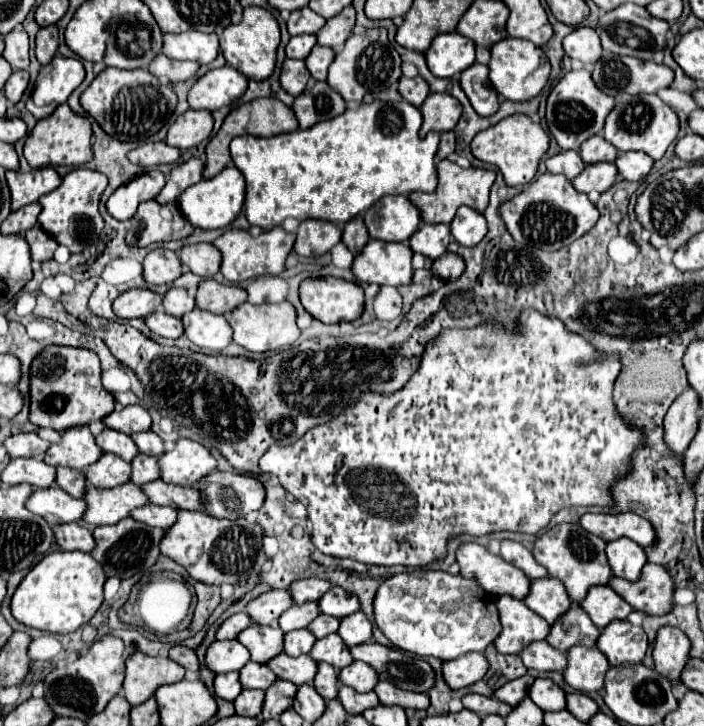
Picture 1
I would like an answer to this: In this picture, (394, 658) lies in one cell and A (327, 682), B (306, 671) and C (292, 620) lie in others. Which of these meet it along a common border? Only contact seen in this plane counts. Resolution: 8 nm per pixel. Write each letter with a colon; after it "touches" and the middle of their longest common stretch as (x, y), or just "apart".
A: apart
B: apart
C: apart

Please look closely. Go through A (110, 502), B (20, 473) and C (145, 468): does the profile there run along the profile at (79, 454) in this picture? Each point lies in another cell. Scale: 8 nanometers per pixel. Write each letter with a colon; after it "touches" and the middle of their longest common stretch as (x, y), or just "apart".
A: apart
B: touches (49, 464)
C: apart

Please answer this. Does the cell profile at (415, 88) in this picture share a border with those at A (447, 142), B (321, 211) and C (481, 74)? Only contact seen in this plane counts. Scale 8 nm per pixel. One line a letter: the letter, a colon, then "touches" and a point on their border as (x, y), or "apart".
A: apart
B: touches (408, 101)
C: apart

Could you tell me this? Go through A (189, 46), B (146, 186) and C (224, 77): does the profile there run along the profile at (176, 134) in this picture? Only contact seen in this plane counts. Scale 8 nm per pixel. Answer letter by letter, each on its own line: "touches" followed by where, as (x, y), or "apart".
A: apart
B: apart
C: touches (201, 109)

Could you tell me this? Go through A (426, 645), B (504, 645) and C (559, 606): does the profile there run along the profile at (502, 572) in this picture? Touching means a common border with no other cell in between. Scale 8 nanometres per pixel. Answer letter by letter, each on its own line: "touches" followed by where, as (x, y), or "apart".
A: touches (476, 582)
B: touches (511, 597)
C: touches (529, 590)

